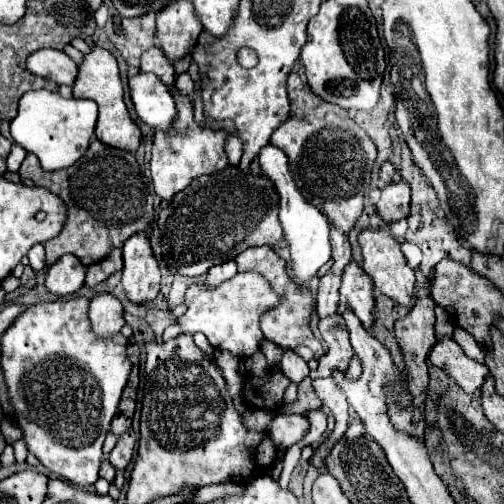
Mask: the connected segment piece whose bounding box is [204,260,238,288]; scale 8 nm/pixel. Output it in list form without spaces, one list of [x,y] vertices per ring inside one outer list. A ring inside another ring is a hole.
[[[228,260],[226,264],[218,264],[218,266],[210,268],[210,272],[206,274],[206,280],[204,280],[204,282],[206,282],[208,288],[216,288],[216,286],[220,286],[222,282],[230,280],[236,272],[238,272],[238,270],[236,270],[234,260]]]

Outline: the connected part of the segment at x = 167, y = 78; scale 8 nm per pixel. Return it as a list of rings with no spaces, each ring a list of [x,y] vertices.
[[[152,46],[150,50],[146,50],[142,54],[142,58],[140,58],[140,70],[156,74],[158,80],[162,80],[166,86],[174,86],[174,80],[176,80],[174,66],[170,64],[170,60],[166,60],[166,56],[162,56],[158,46]]]

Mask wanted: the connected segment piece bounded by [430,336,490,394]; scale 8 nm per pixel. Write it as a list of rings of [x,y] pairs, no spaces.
[[[444,336],[436,342],[436,346],[430,350],[430,362],[442,368],[450,378],[454,378],[458,386],[464,388],[464,392],[470,394],[480,390],[486,376],[490,374],[484,364],[468,358],[450,336]]]

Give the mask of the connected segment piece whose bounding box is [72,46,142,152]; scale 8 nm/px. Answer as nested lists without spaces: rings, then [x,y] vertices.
[[[94,46],[94,48],[90,48],[88,54],[84,54],[84,60],[78,64],[78,76],[74,80],[72,90],[74,90],[76,98],[90,98],[98,104],[98,108],[100,108],[100,116],[96,122],[98,140],[102,140],[104,144],[110,144],[114,148],[122,148],[122,150],[130,150],[130,152],[134,152],[138,148],[142,134],[126,110],[126,104],[122,100],[124,88],[120,82],[118,64],[116,64],[116,58],[108,50]]]

